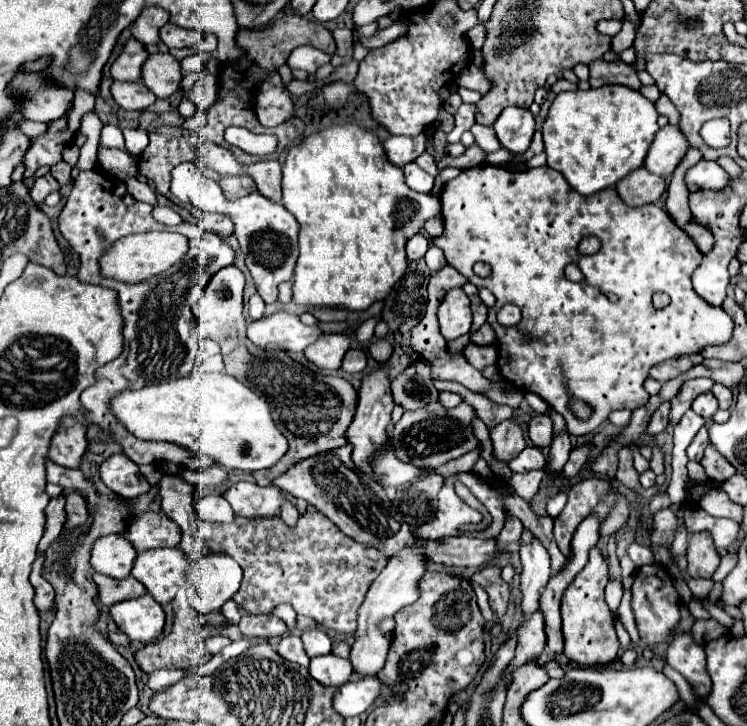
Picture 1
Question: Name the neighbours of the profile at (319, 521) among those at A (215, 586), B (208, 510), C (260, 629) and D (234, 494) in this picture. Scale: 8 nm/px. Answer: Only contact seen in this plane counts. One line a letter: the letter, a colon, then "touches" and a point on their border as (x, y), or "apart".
A: touches (236, 563)
B: touches (217, 521)
C: touches (256, 614)
D: touches (257, 516)

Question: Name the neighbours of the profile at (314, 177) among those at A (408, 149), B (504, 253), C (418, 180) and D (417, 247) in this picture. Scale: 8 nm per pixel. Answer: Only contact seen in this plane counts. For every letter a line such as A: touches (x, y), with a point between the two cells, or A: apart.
A: touches (388, 158)
B: touches (440, 205)
C: touches (410, 187)
D: touches (405, 247)

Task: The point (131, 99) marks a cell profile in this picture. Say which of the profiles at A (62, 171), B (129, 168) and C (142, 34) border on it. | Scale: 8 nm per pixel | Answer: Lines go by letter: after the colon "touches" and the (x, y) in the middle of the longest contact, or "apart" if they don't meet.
A: apart
B: apart
C: apart

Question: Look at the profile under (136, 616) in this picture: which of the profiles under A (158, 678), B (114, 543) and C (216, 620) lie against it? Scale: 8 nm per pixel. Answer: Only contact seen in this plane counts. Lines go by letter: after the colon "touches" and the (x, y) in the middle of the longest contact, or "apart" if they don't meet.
A: apart
B: apart
C: touches (154, 640)

